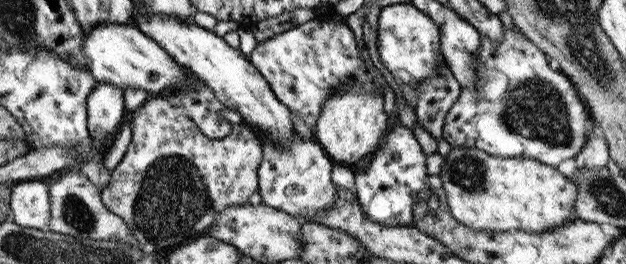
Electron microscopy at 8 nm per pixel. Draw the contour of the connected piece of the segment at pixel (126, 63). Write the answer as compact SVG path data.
M102 23L96 25L88 33L85 33L85 42L82 43L82 48L85 49L86 60L90 62L90 71L94 75L94 80L98 83L110 83L123 89L130 86L142 87L152 97L157 96L160 90L164 90L164 88L183 90L188 85L192 85L195 80L195 77L178 64L156 40L146 36L146 33L142 32L135 24Z

